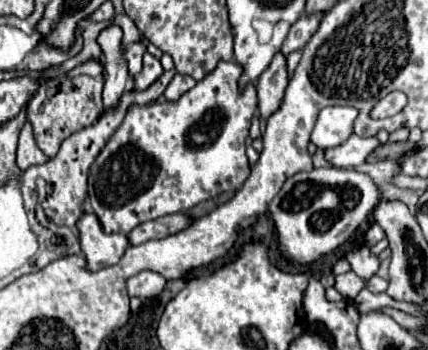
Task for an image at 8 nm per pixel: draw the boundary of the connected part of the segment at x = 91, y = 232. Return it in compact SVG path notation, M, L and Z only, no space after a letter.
M87 213L77 221L81 249L87 257L89 271L99 271L103 267L115 265L125 249L129 247L129 239L125 233L105 233L101 221L95 213Z

